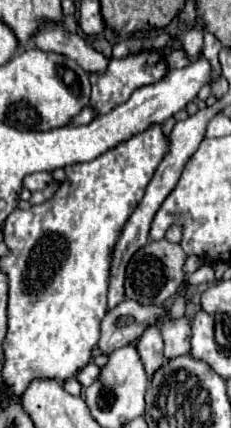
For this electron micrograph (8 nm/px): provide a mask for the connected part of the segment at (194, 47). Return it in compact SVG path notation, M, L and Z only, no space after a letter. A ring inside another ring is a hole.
M196 27L190 29L190 31L186 31L186 33L182 35L182 43L184 43L184 47L186 47L186 53L188 53L192 59L198 59L198 57L200 57L202 39L204 39L204 35L202 35L202 31L196 29Z

